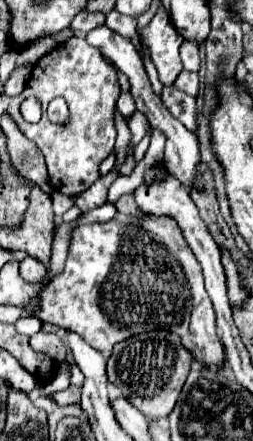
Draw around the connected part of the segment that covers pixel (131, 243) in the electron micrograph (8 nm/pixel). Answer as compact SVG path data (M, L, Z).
M117 213L107 223L79 225L73 231L73 243L69 247L65 271L59 275L59 279L53 279L53 283L45 287L45 293L41 293L41 309L37 317L79 333L101 353L111 353L119 341L125 341L131 335L165 329L179 335L181 343L197 363L217 371L225 365L225 347L217 335L213 305L209 303L209 295L205 295L201 265L185 241L181 227L169 215L157 217L143 213L143 217L135 217Z

